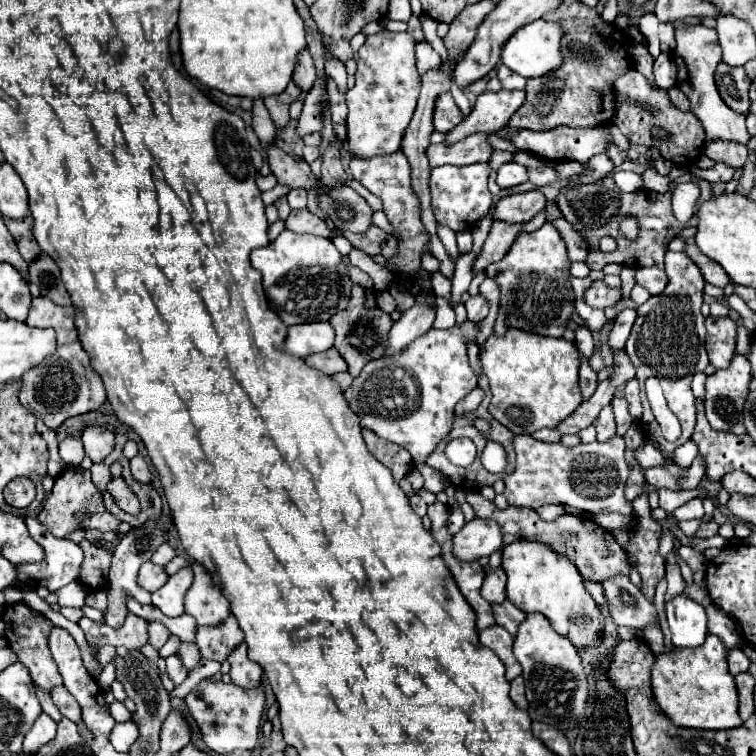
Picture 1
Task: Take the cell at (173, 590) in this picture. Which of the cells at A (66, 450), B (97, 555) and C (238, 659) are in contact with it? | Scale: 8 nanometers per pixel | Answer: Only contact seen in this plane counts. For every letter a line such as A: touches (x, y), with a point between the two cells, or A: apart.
A: apart
B: apart
C: apart

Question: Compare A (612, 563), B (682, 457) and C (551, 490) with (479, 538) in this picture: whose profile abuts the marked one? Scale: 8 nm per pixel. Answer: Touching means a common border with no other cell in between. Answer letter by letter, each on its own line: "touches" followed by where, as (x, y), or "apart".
A: touches (496, 523)
B: apart
C: apart

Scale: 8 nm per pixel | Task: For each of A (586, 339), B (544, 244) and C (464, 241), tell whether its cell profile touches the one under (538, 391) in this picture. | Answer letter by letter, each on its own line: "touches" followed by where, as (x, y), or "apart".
A: touches (576, 348)
B: touches (535, 333)
C: apart

